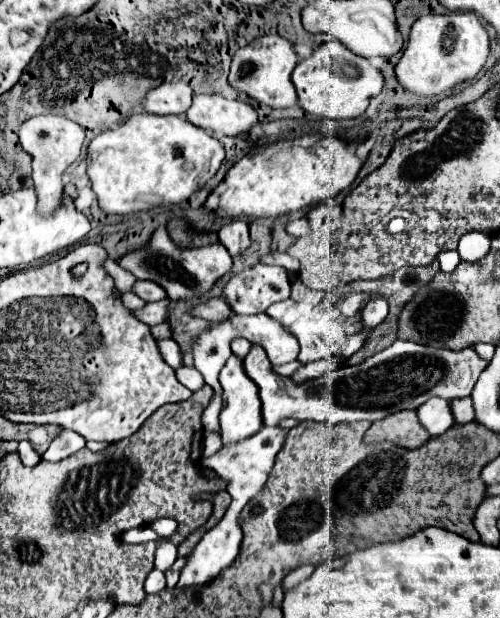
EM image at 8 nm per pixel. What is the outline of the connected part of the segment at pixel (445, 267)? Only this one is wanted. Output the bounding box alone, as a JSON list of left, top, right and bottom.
[439,251,459,273]

